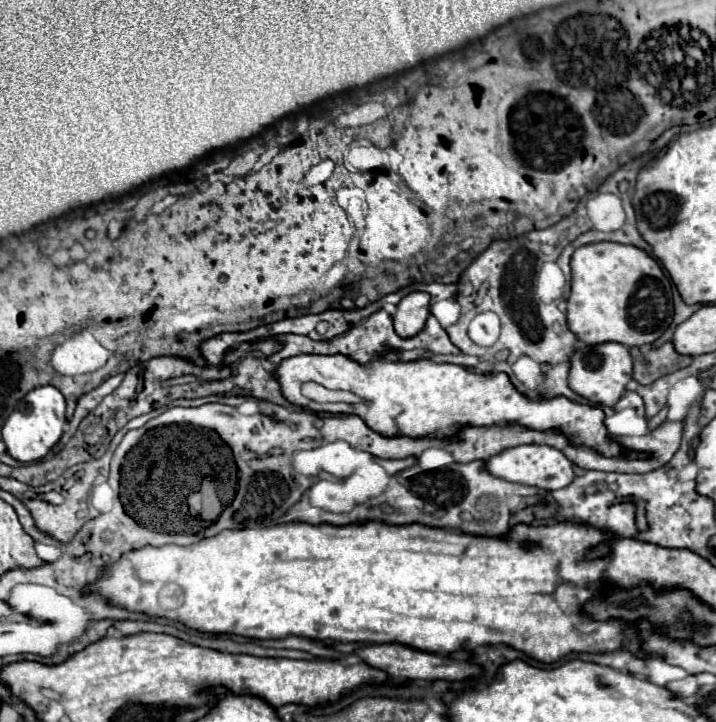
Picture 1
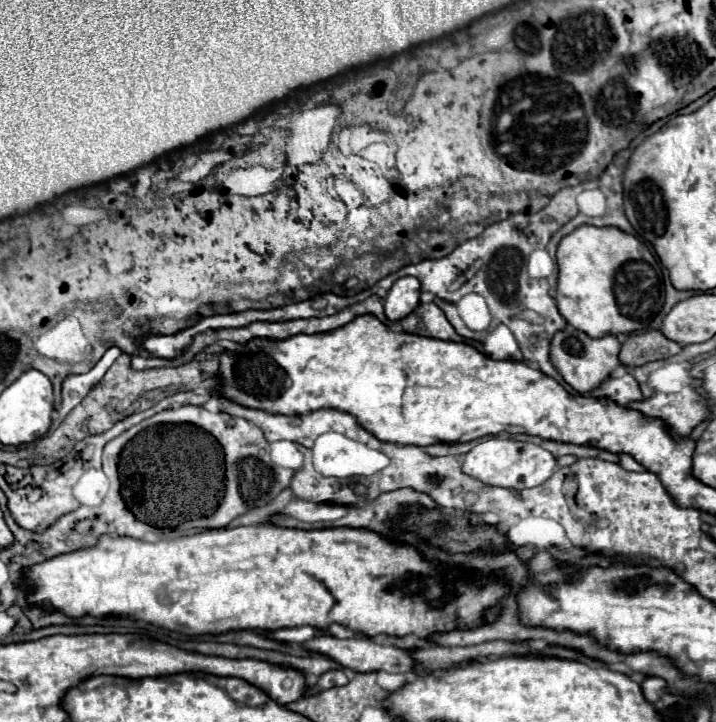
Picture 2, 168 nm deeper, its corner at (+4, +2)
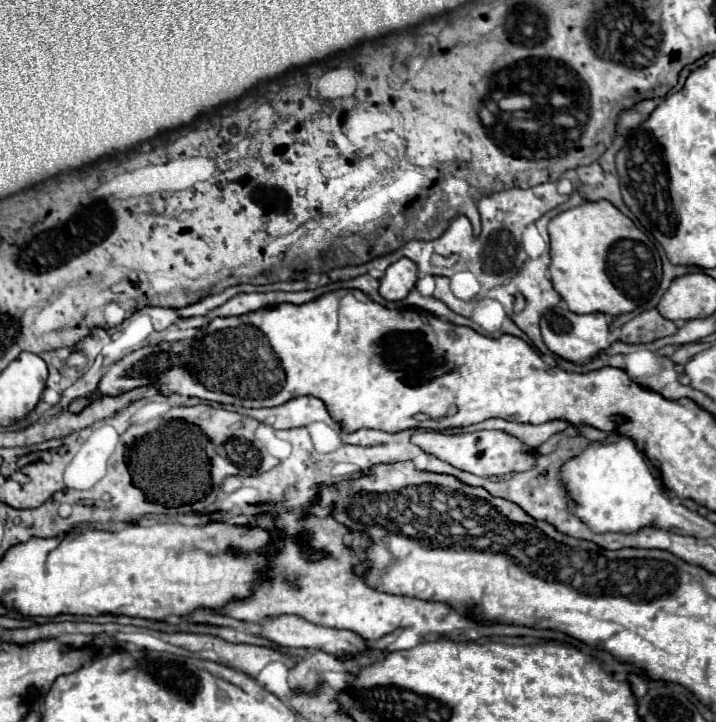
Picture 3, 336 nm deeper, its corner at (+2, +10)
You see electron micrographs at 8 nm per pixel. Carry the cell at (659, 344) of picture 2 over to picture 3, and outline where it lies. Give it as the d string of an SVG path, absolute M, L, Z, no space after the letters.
M645 310L621 326L619 340L625 344L647 344L675 332L677 326L671 320L665 320L657 310Z

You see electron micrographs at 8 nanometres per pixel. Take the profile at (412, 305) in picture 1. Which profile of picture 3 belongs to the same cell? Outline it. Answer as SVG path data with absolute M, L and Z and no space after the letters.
M401 258L379 280L379 294L389 302L399 302L415 288L417 278L417 266L409 258Z

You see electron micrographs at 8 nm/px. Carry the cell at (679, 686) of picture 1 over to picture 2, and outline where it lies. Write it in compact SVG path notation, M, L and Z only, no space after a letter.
M645 678L641 682L641 690L643 690L643 696L647 702L657 702L659 700L659 692L665 688L665 682L661 678Z

